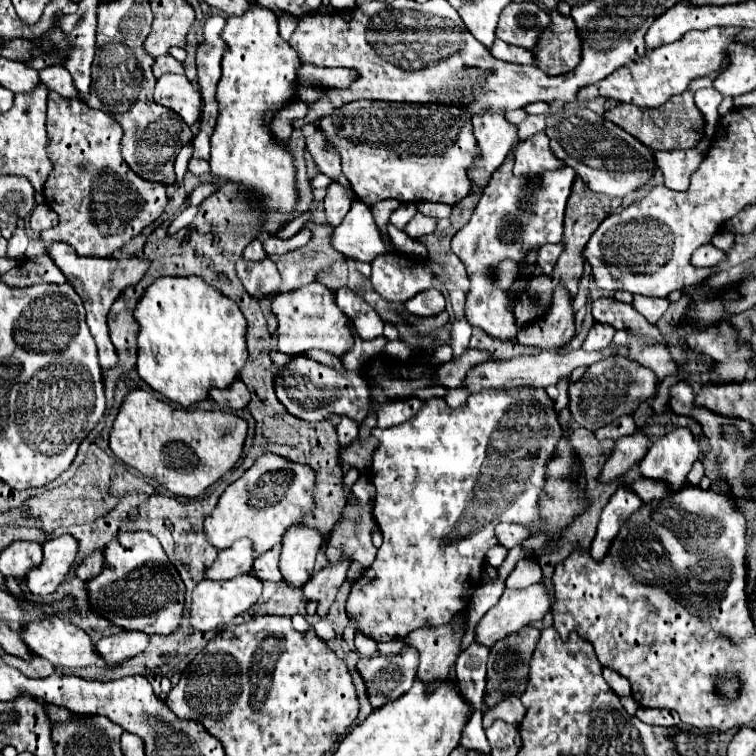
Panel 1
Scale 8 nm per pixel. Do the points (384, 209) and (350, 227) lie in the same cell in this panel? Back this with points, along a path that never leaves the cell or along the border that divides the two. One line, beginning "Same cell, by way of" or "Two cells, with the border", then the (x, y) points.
Two cells, with the border (370, 207), (371, 216), (373, 216), (374, 218), (375, 226), (378, 226), (380, 235), (383, 237), (384, 241), (389, 241)

